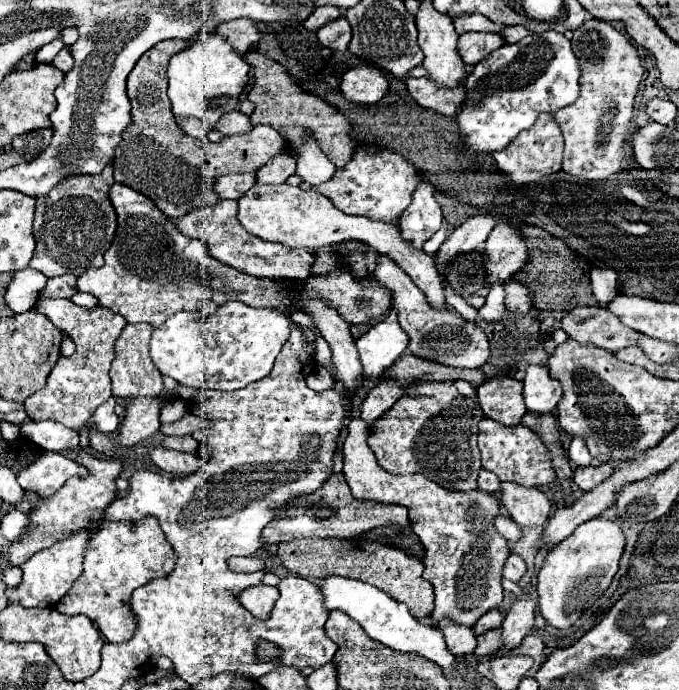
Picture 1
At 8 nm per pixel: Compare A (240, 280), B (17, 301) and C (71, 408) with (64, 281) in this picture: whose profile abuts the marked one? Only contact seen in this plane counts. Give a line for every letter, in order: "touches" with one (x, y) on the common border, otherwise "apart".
A: touches (77, 285)
B: touches (41, 289)
C: touches (55, 298)

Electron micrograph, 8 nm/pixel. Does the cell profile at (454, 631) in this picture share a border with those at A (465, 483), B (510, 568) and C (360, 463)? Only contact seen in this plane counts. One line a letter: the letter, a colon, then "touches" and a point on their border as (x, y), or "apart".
A: apart
B: apart
C: touches (454, 622)

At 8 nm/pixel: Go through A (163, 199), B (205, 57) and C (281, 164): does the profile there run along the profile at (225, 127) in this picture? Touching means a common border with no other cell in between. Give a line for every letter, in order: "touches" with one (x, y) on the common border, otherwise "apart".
A: touches (240, 134)
B: touches (223, 114)
C: apart

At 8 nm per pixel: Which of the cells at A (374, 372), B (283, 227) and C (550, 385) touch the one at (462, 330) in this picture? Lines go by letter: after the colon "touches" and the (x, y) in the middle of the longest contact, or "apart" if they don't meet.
A: touches (401, 327)
B: touches (413, 282)
C: apart

